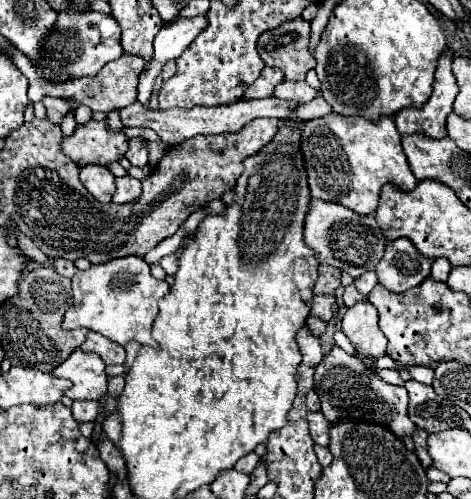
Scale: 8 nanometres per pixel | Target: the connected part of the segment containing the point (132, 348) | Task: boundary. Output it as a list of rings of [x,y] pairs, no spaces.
[[[131,341],[125,346],[126,351],[126,370],[122,377],[125,378],[127,375],[129,369],[131,368],[133,362],[135,361],[135,358],[137,356],[138,351],[140,350],[141,345],[137,341]]]

